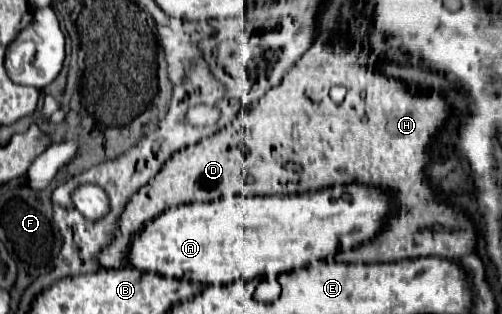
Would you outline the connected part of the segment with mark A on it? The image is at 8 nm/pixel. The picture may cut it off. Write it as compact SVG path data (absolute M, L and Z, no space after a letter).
M363 183L335 185L303 195L237 195L211 203L191 203L169 209L147 223L131 243L129 263L139 271L155 271L203 285L277 277L355 249L359 243L369 243L375 231L383 231L387 211L391 211L391 195L363 187Z

